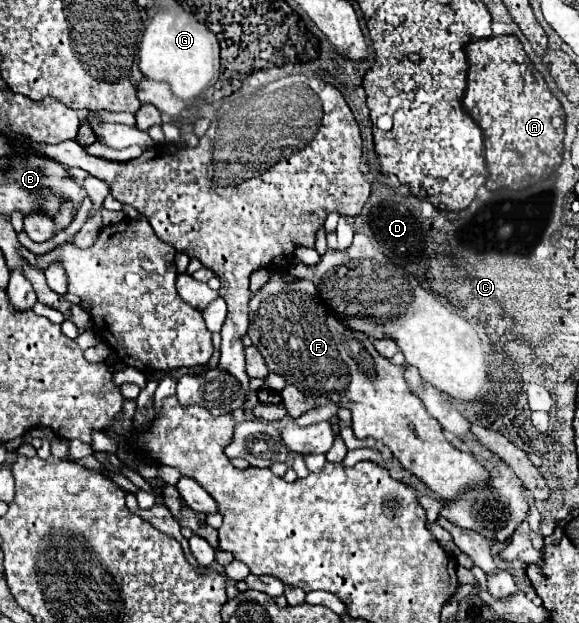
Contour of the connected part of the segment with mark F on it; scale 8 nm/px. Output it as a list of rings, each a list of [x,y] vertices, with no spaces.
[[[271,272],[267,286],[249,302],[251,324],[247,336],[263,352],[267,366],[301,392],[327,392],[339,406],[349,408],[355,436],[371,436],[383,442],[401,466],[415,474],[435,496],[455,500],[459,492],[467,492],[475,484],[487,484],[485,466],[471,452],[461,452],[449,444],[439,422],[411,394],[404,378],[405,368],[381,358],[363,332],[349,330],[333,318],[317,298],[313,282],[295,280],[287,284],[283,276]]]

